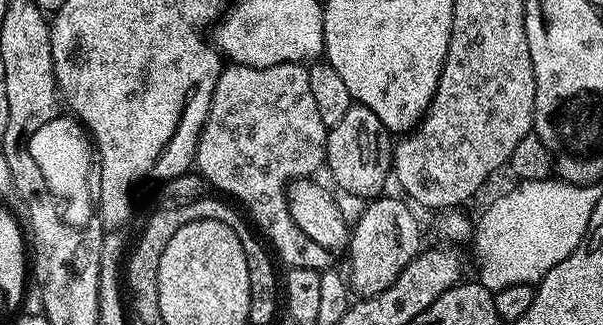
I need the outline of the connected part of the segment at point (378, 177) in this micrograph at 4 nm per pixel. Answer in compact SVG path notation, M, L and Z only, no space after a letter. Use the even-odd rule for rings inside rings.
M354 104L347 108L339 124L328 127L325 139L325 166L338 191L346 190L357 198L372 200L382 193L385 181L390 181L393 146L390 131L371 112L371 108ZM390 138L390 142L389 142ZM341 189L341 190L340 190Z

